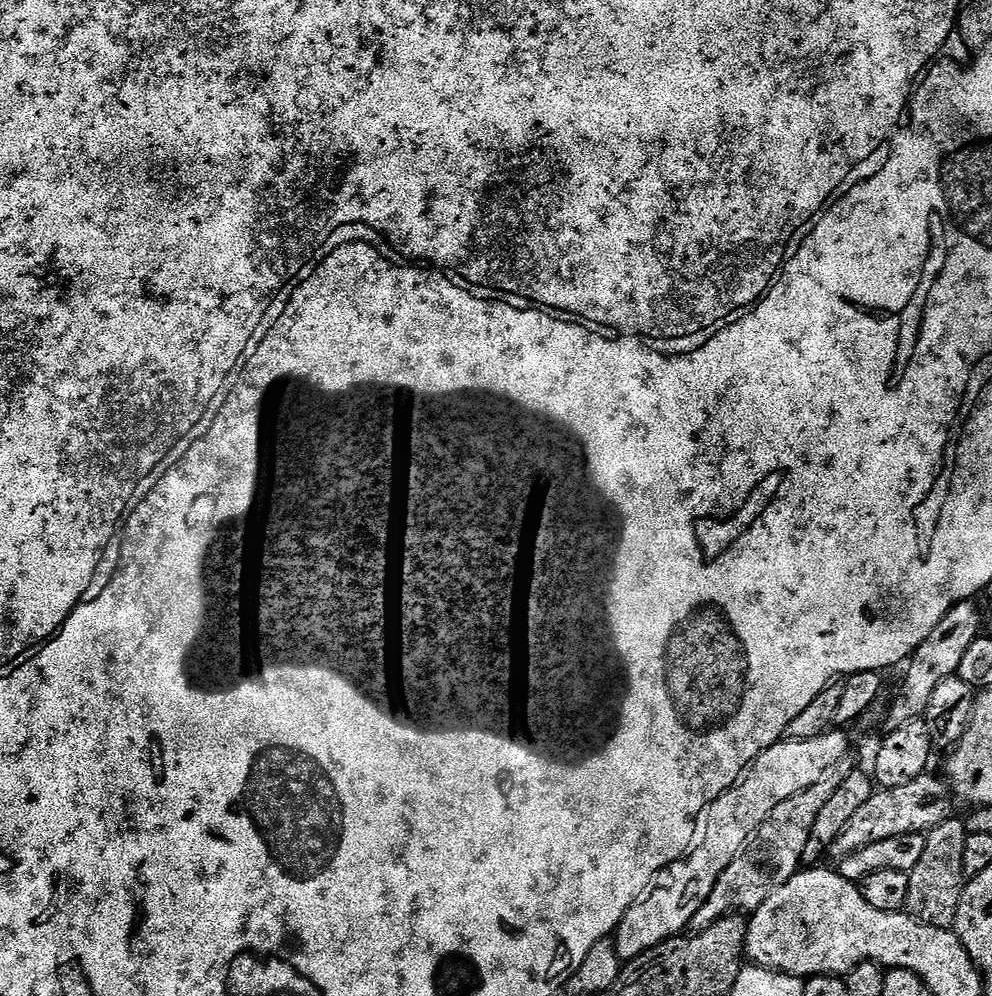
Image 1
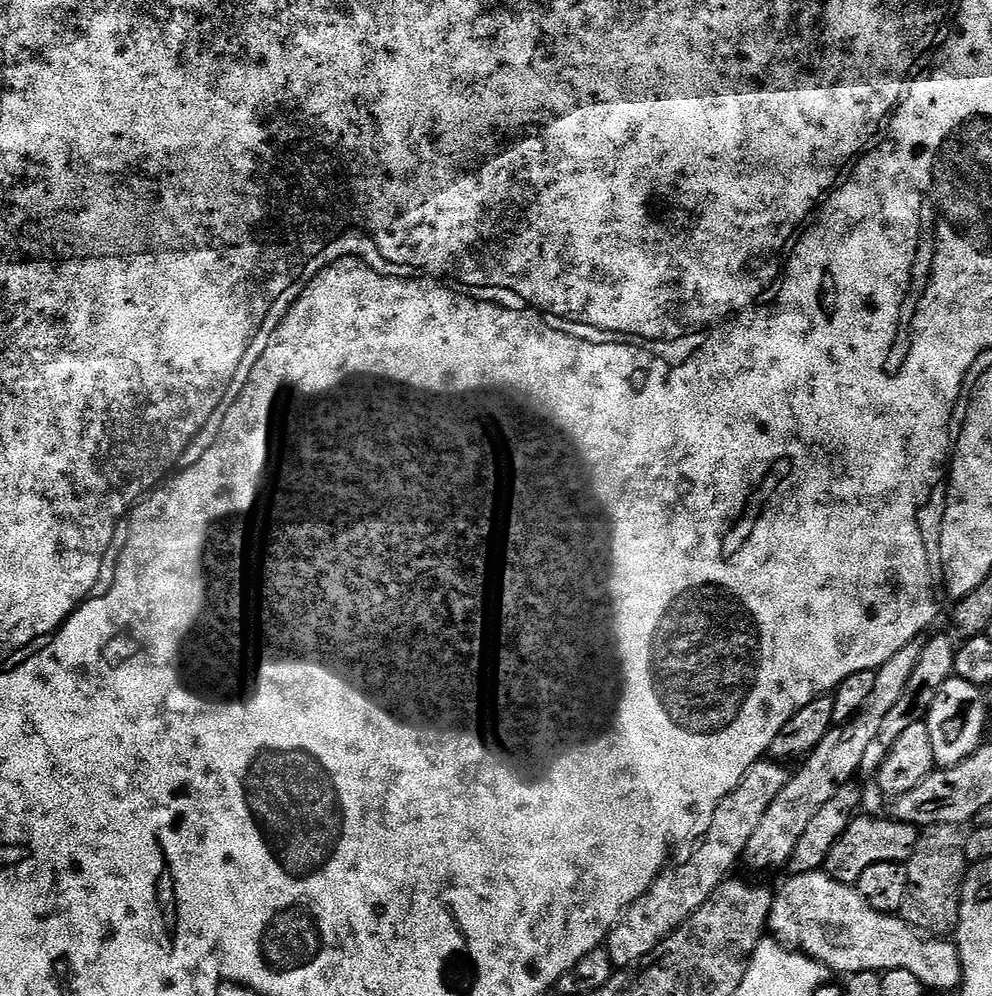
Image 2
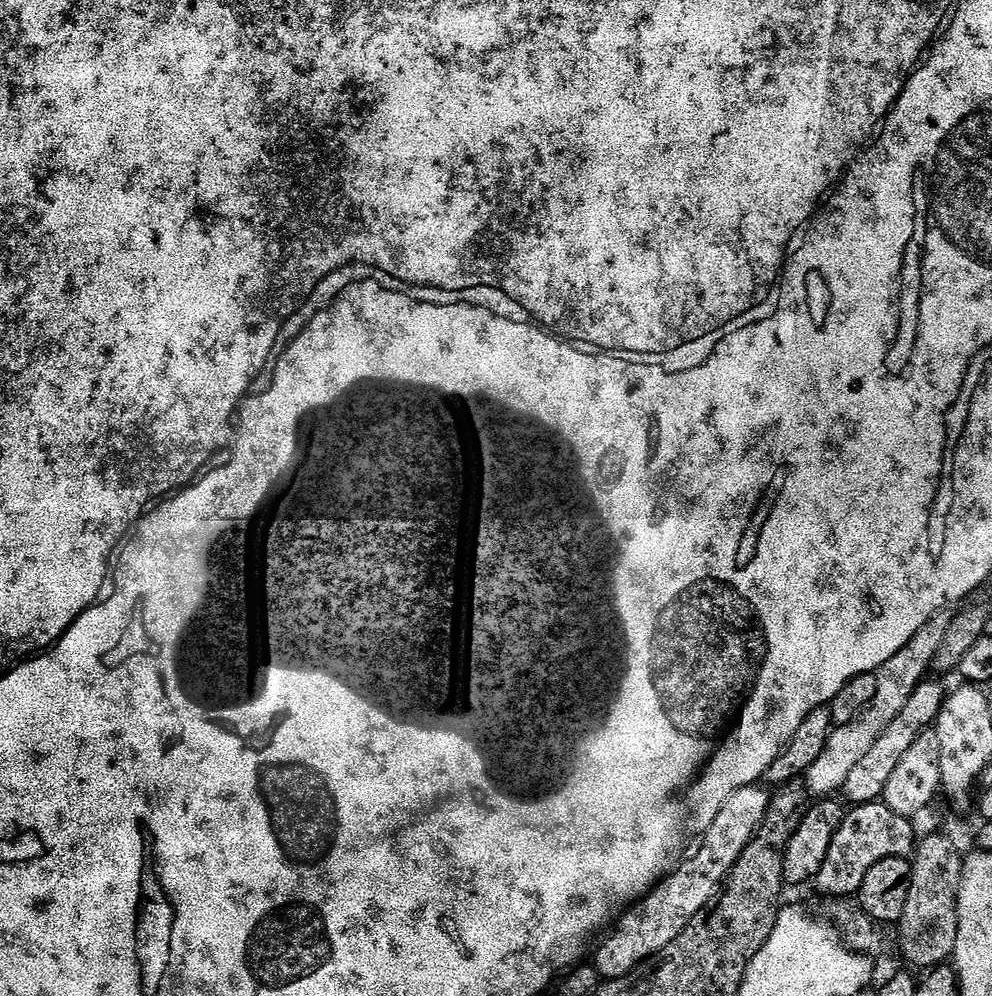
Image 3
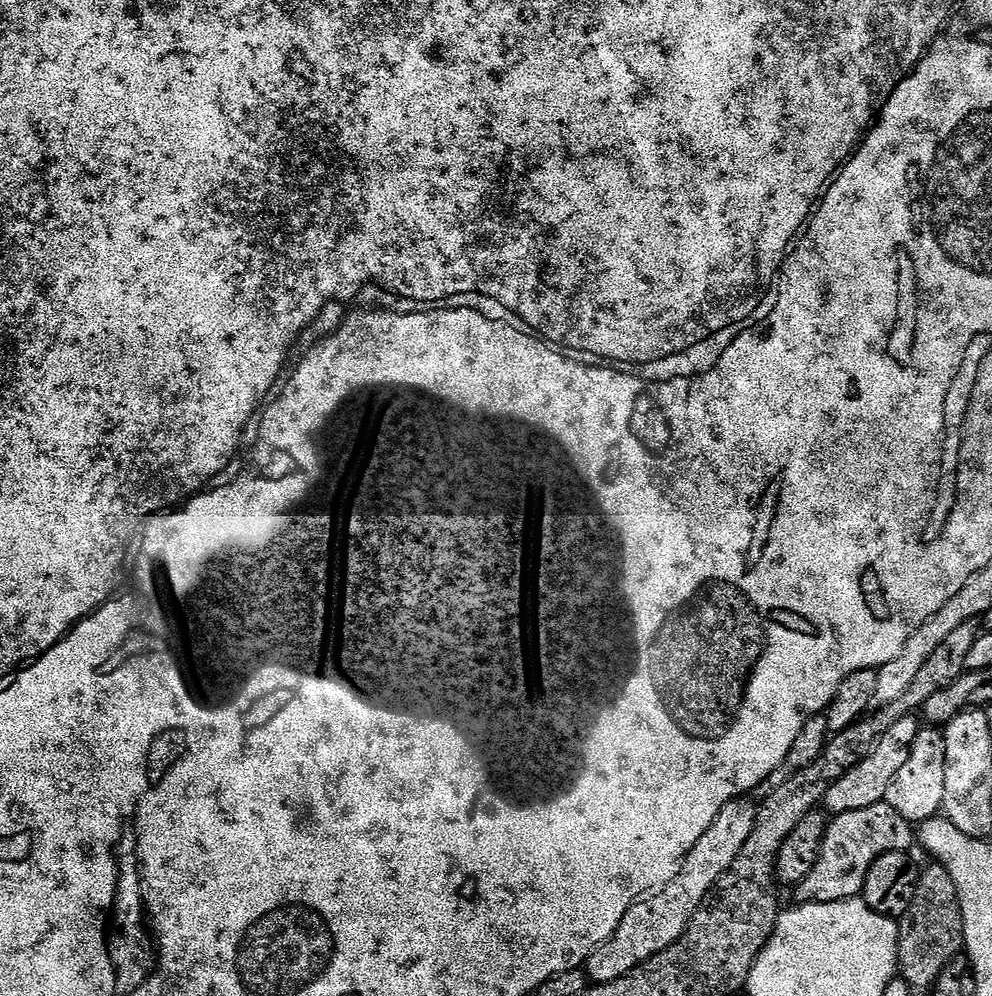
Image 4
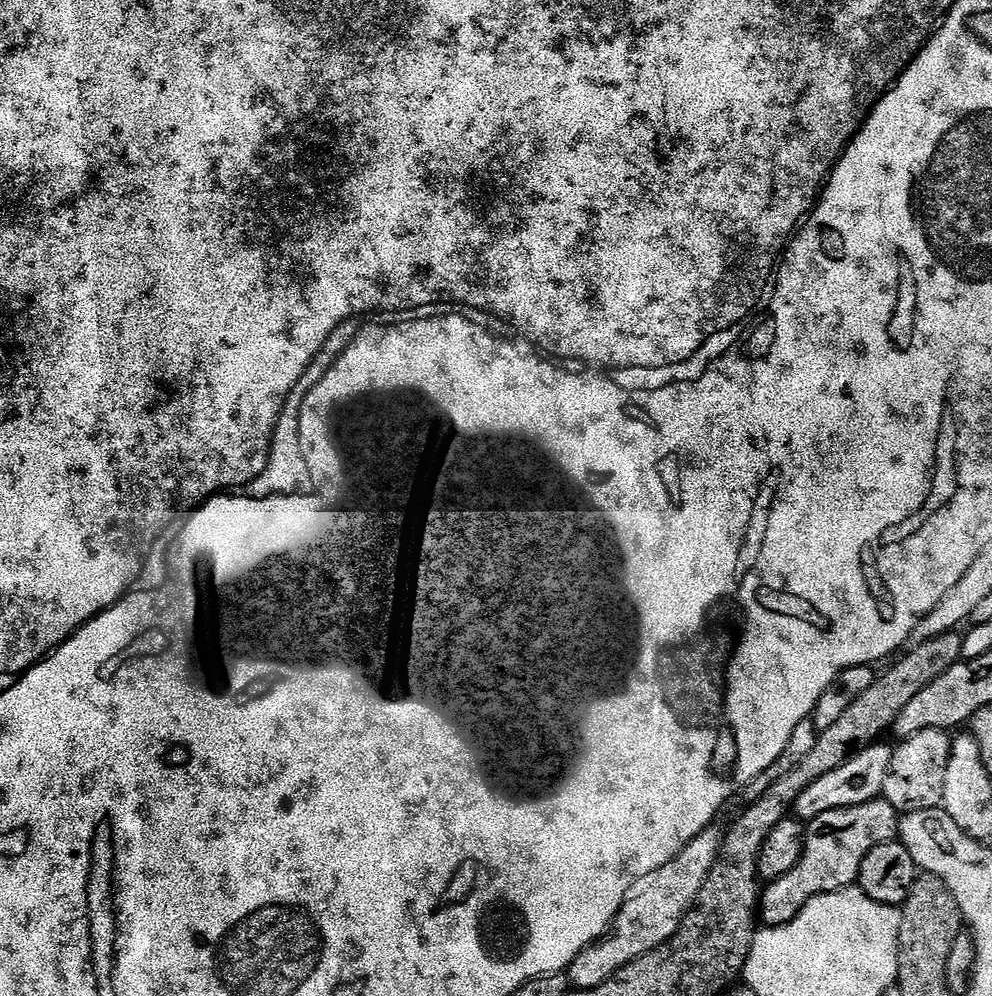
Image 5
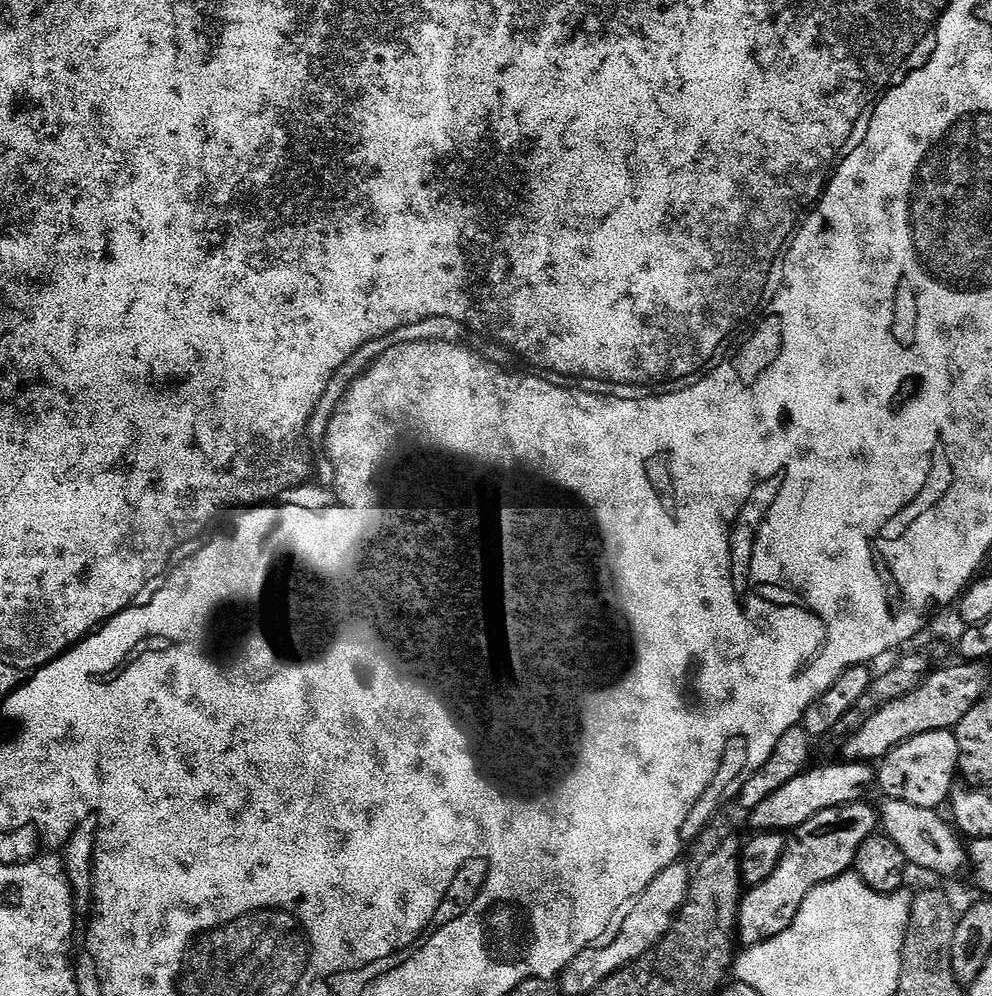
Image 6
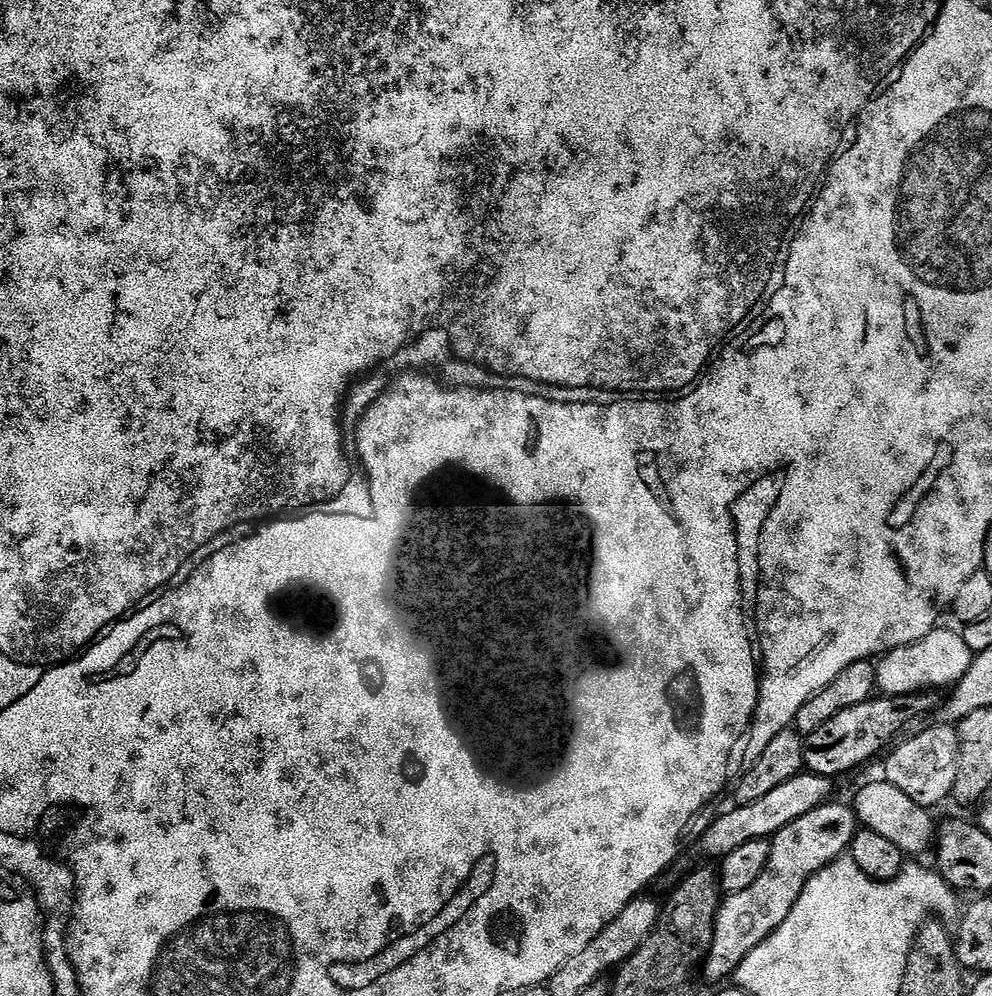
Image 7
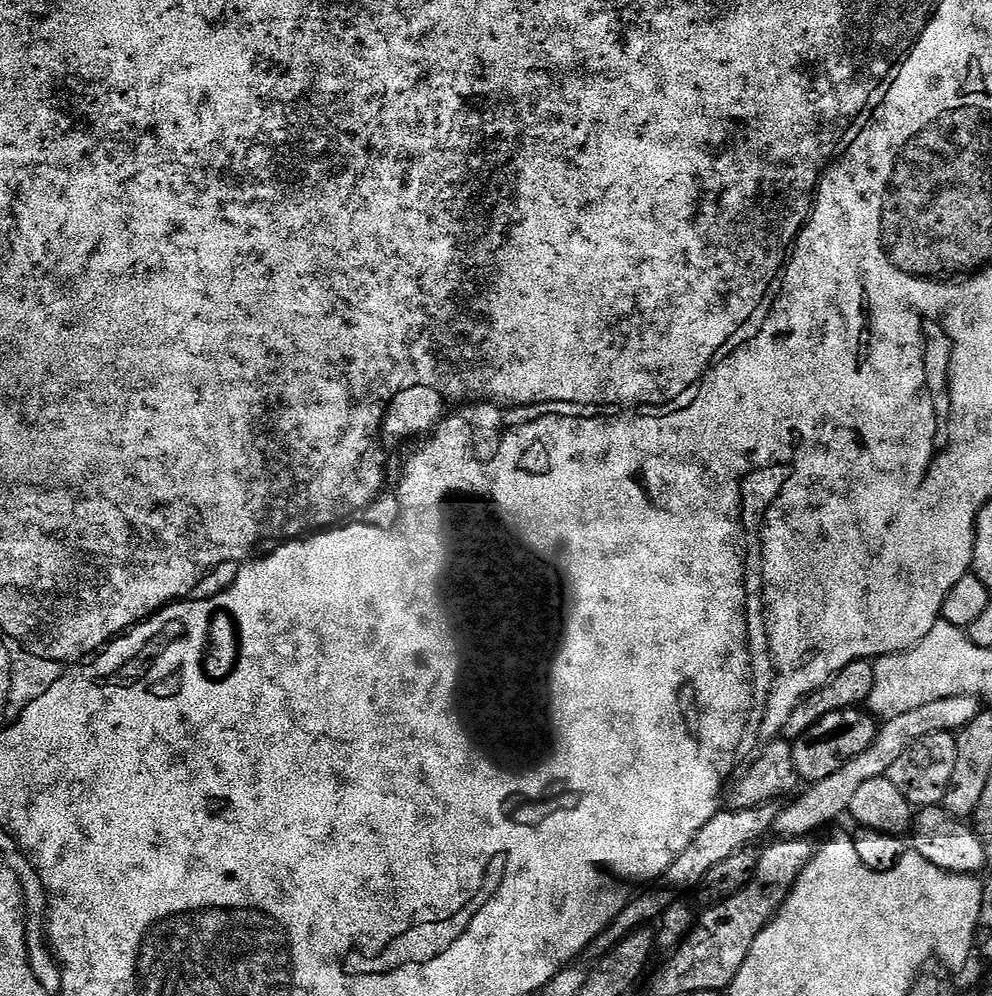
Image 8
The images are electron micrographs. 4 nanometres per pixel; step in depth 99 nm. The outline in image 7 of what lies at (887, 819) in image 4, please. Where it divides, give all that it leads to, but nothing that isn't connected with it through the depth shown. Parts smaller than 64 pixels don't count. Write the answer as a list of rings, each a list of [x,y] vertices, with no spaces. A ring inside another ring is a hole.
[[[829,802],[821,808],[815,808],[798,822],[790,822],[790,826],[782,826],[776,835],[771,837],[770,862],[766,862],[766,870],[762,870],[758,882],[747,890],[725,895],[720,901],[720,909],[714,922],[714,938],[704,957],[702,976],[708,980],[724,980],[735,977],[738,966],[786,918],[790,918],[790,910],[798,902],[806,882],[814,874],[818,874],[835,860],[841,859],[851,849],[852,839],[858,831],[856,813],[844,804]]]

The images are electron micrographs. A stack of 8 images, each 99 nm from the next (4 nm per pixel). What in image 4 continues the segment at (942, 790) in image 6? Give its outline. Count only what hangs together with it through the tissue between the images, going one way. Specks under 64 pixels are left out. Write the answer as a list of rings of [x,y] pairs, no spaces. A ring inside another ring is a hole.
[[[936,726],[921,727],[914,746],[910,746],[910,758],[902,765],[902,770],[894,774],[890,790],[886,790],[883,803],[894,806],[908,823],[919,826],[932,816],[941,815],[944,803],[942,793],[946,791],[946,742],[943,731]]]

